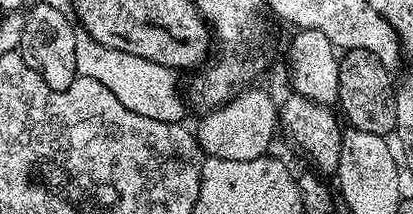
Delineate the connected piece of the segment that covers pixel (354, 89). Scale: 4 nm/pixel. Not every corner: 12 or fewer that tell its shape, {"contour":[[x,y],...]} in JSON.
{"contour":[[369,50],[339,56],[347,124],[387,138],[396,85]]}

